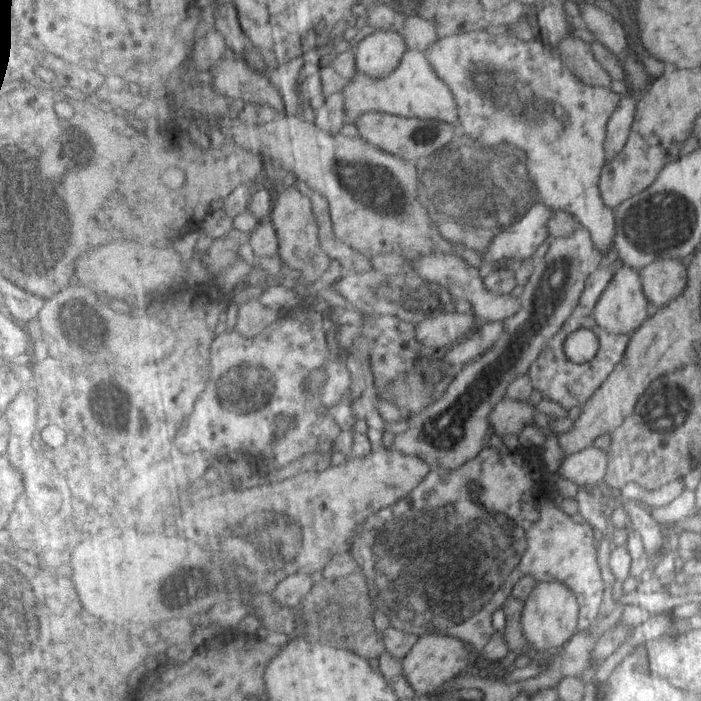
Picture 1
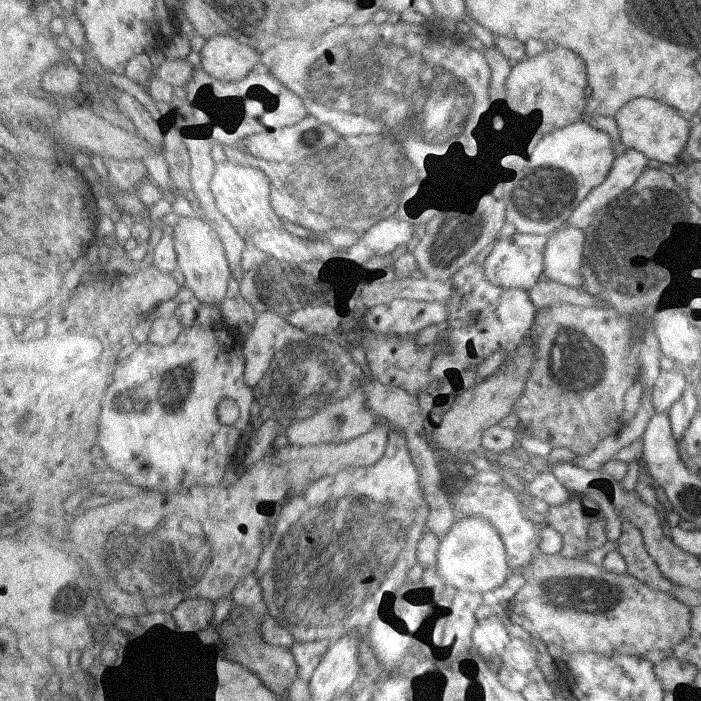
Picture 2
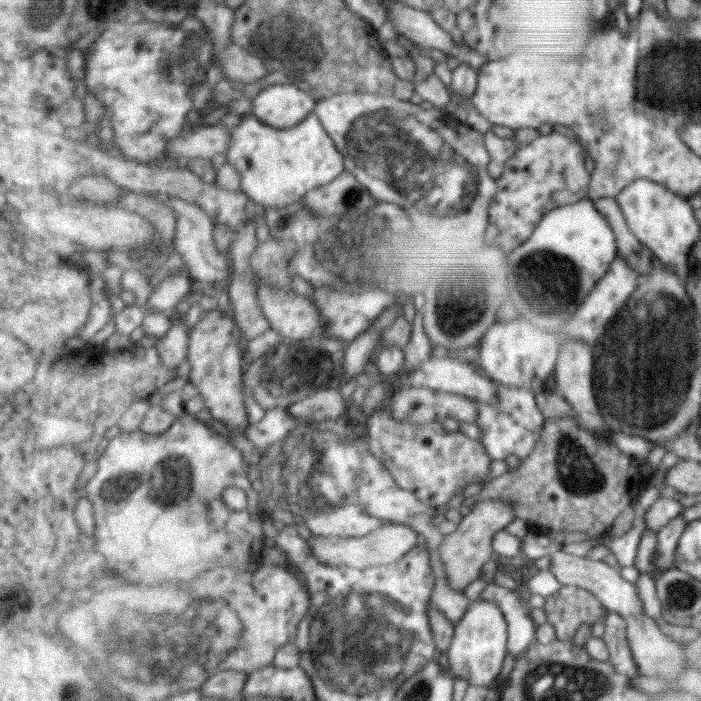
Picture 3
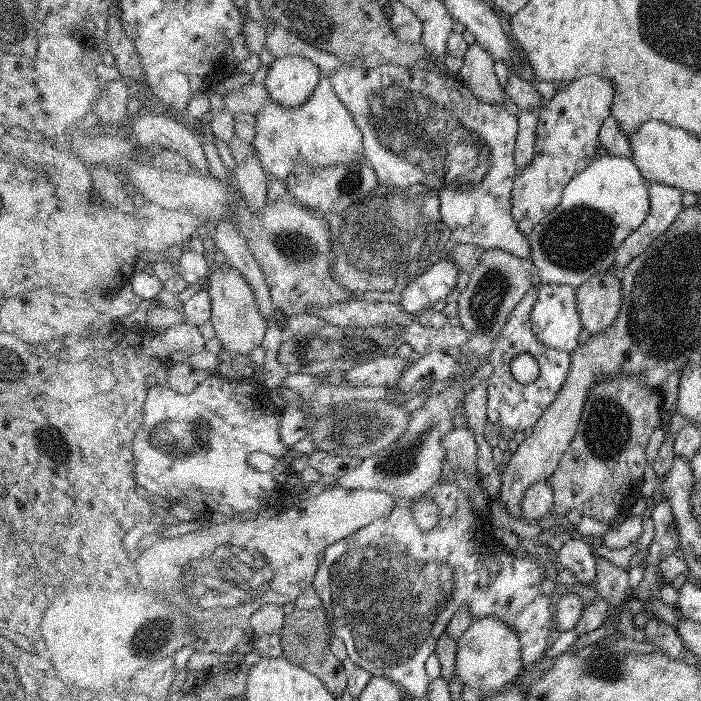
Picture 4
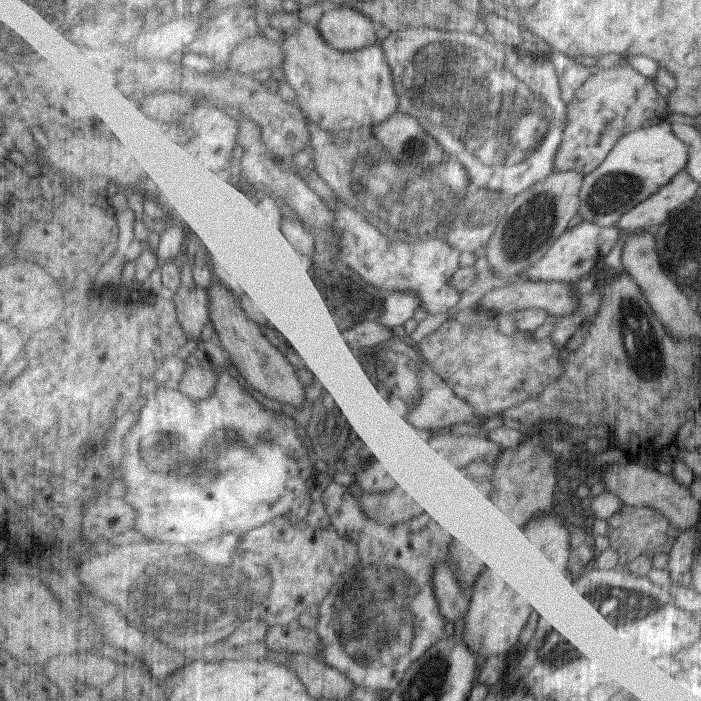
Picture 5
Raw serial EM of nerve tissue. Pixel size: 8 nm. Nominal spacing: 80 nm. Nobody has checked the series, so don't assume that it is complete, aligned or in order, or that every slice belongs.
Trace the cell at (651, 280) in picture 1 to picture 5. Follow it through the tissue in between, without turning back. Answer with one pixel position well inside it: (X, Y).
(672, 306)

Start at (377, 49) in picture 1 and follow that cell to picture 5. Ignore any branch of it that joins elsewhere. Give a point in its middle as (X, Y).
(347, 29)

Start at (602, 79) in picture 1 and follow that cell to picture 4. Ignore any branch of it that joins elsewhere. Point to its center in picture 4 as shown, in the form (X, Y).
(478, 69)

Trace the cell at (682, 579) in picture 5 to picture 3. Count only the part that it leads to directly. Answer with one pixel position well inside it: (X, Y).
(621, 658)

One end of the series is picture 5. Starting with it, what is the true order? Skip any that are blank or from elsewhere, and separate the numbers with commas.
5, 3, 2, 4, 1

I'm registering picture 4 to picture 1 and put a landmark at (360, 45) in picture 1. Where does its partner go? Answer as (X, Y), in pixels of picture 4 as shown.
(266, 78)

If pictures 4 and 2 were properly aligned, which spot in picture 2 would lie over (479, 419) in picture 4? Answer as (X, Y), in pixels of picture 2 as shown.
(417, 371)

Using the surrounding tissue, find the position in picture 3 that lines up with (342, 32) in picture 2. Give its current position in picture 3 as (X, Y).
(383, 103)

